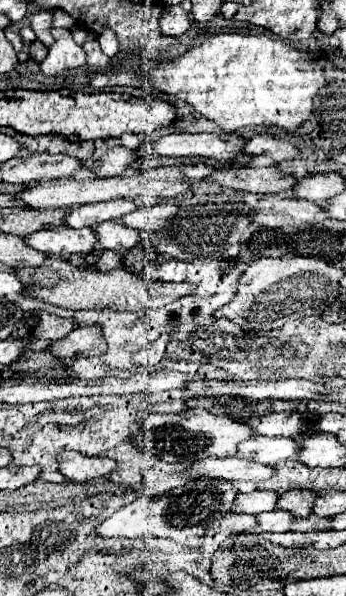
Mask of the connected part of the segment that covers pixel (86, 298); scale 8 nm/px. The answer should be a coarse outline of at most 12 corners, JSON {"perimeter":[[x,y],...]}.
{"perimeter":[[60,257],[16,269],[32,299],[62,309],[158,309],[190,283]]}

